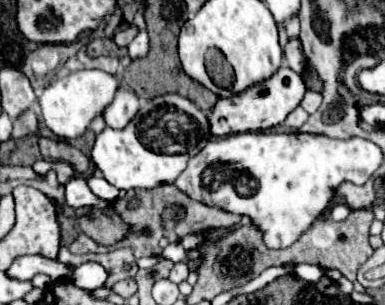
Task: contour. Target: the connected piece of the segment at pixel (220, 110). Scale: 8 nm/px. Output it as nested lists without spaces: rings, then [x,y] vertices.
[[[283,66],[279,68],[271,78],[263,80],[261,84],[255,84],[239,94],[233,94],[229,98],[217,98],[217,104],[209,110],[207,120],[211,124],[209,134],[211,136],[225,136],[225,134],[237,134],[237,132],[255,132],[255,130],[267,130],[277,124],[281,124],[301,102],[305,94],[305,84],[297,72]]]

